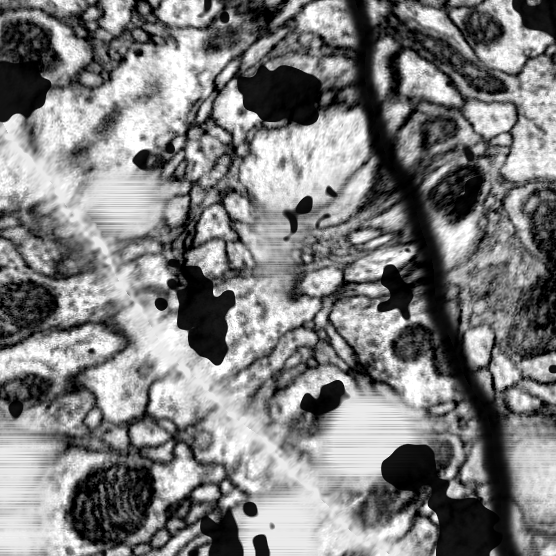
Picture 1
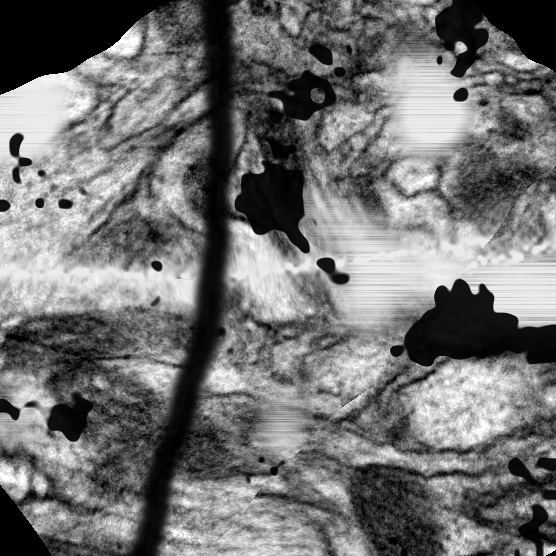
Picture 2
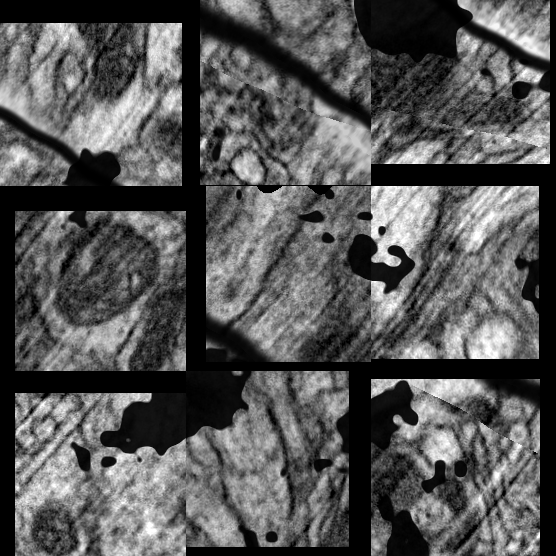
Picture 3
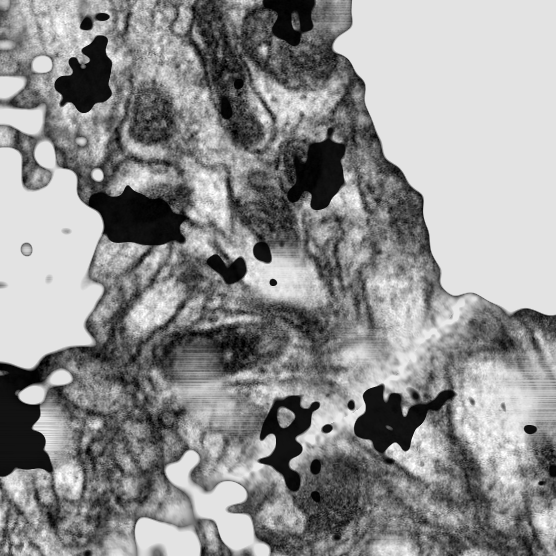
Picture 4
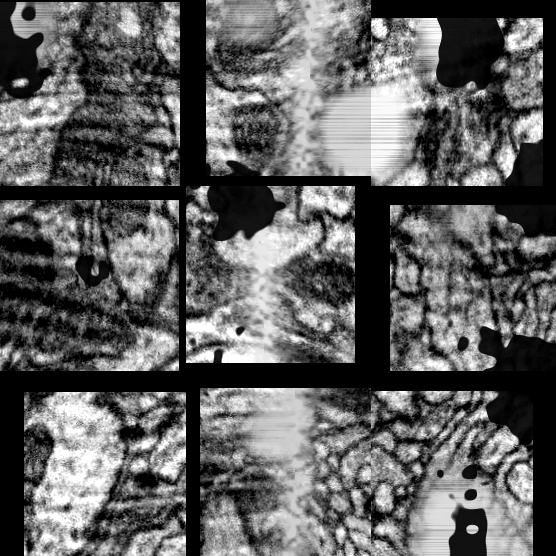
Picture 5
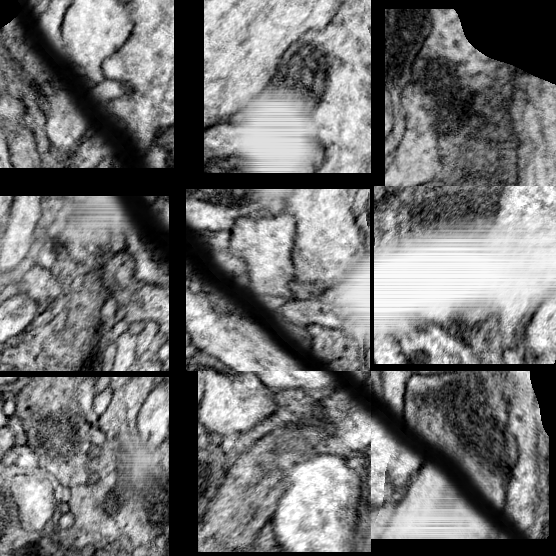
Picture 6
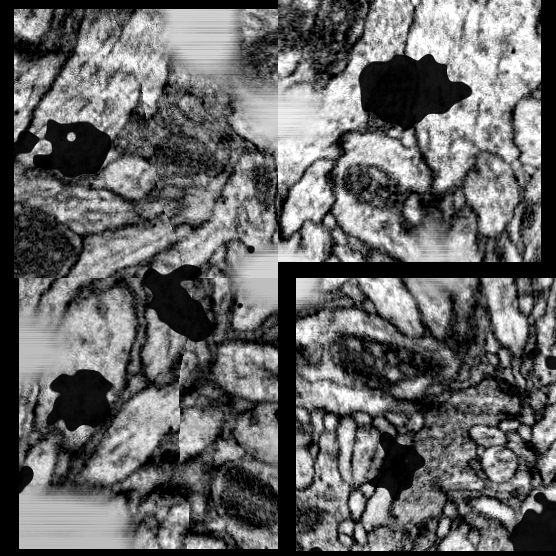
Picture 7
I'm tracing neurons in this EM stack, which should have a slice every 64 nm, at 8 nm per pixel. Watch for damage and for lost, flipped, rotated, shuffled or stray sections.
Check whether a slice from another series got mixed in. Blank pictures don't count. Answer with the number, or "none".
1

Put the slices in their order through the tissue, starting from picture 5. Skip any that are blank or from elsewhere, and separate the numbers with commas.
5, 3, 4, 2, 7, 6

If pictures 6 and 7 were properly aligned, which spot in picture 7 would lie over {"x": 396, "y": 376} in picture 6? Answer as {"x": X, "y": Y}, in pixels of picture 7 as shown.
{"x": 101, "y": 249}

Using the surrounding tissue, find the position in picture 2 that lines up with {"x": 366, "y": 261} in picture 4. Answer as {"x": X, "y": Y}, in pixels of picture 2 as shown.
{"x": 291, "y": 368}

